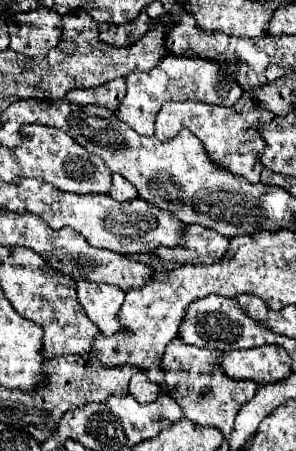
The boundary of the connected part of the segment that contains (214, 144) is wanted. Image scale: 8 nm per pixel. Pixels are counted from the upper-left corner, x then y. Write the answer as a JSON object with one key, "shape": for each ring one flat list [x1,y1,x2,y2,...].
{"shape":[[164,102,158,116,156,116,156,128,154,128,154,136,158,140,170,140,174,138,182,128,190,130,204,146,208,158,236,174,246,178,250,184,258,184,260,182,260,174,262,174,262,166,258,164,258,152,262,150,262,138,258,138,258,132,254,128,254,124,268,124,274,116,270,116,268,112,242,112,238,114,234,108,222,108,222,106,210,106,210,104,202,104,202,102]]}

